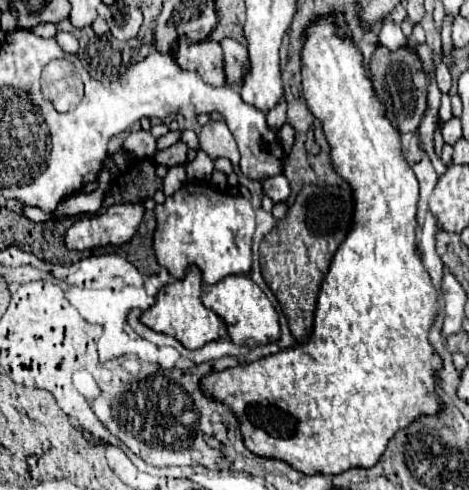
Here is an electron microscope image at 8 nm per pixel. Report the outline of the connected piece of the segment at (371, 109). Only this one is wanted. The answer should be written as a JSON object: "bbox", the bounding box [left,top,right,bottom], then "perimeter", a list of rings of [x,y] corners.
{"bbox":[199,16,441,474],"perimeter":[[[331,16],[325,18],[317,18],[315,24],[311,24],[305,32],[305,46],[303,46],[303,56],[301,56],[301,72],[303,72],[303,94],[307,100],[309,110],[323,122],[323,130],[325,136],[331,144],[331,160],[335,170],[351,184],[353,188],[353,198],[355,198],[355,226],[353,230],[347,234],[347,238],[343,240],[343,244],[339,246],[339,250],[335,252],[329,272],[321,284],[321,292],[319,292],[319,300],[317,300],[317,310],[315,310],[315,324],[313,324],[313,334],[307,340],[307,344],[297,344],[293,348],[281,350],[277,354],[253,360],[253,362],[243,362],[237,364],[235,368],[227,368],[221,372],[209,372],[207,376],[201,378],[199,386],[201,392],[209,398],[215,398],[217,402],[225,404],[231,408],[231,412],[235,414],[235,418],[239,420],[241,426],[241,436],[243,442],[247,446],[247,450],[251,450],[253,454],[261,456],[261,458],[277,458],[287,462],[289,466],[293,466],[295,470],[303,472],[303,474],[341,474],[353,466],[359,468],[371,468],[377,464],[377,460],[381,458],[381,454],[385,452],[387,442],[393,438],[393,434],[399,428],[409,426],[419,414],[435,414],[441,410],[439,400],[435,396],[435,384],[437,384],[437,376],[435,372],[441,368],[441,358],[439,354],[433,350],[433,346],[427,340],[427,332],[431,328],[431,322],[437,314],[437,294],[435,288],[431,284],[431,278],[425,270],[425,266],[421,264],[421,258],[415,250],[415,210],[417,210],[417,200],[419,200],[419,186],[417,186],[417,178],[413,174],[413,170],[409,168],[409,164],[403,158],[401,152],[401,134],[397,132],[397,128],[385,118],[385,108],[383,104],[375,98],[373,92],[373,84],[371,78],[367,74],[367,68],[363,68],[363,60],[361,60],[361,52],[359,48],[347,38],[347,36],[339,36],[335,32],[335,22]]]}

